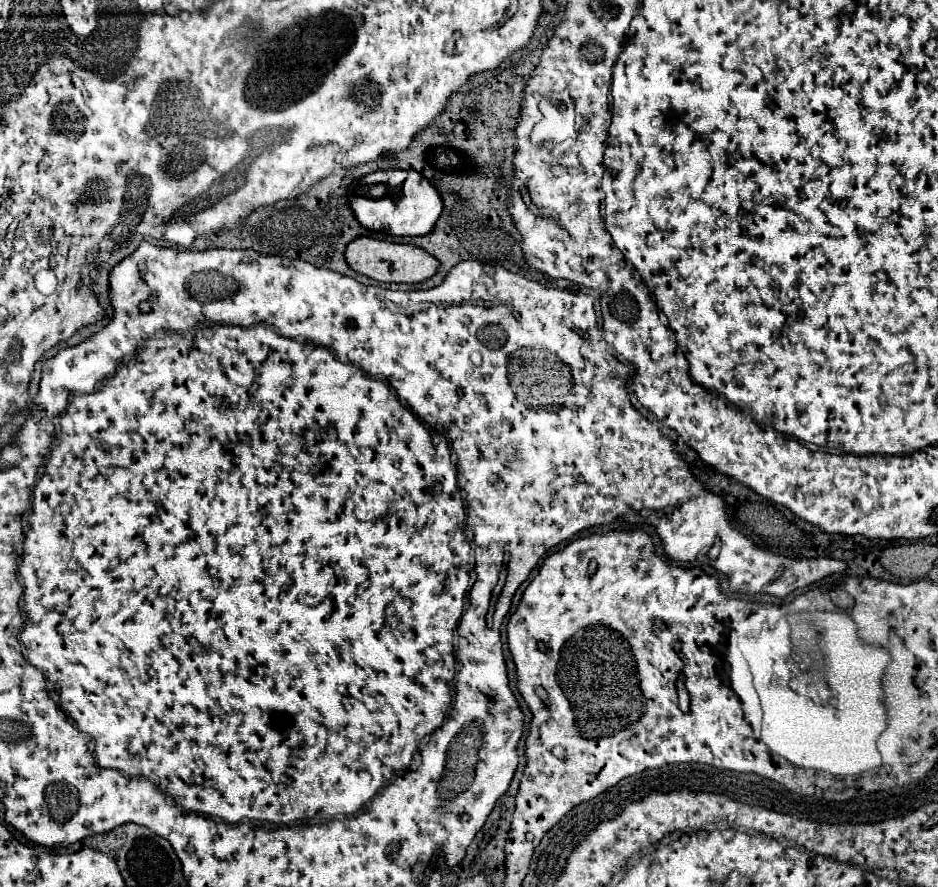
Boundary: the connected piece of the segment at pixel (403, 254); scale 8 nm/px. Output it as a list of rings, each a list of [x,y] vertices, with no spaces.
[[[373,236],[355,238],[345,250],[345,258],[355,272],[369,276],[373,280],[379,280],[379,282],[387,282],[387,284],[391,284],[391,282],[407,282],[407,284],[423,282],[423,280],[429,280],[431,276],[435,276],[441,266],[437,262],[437,258],[433,258],[433,254],[429,254],[427,250],[421,250],[419,246],[397,244],[397,242],[379,240]]]

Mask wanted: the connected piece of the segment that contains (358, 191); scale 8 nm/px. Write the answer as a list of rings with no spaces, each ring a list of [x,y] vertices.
[[[377,170],[367,174],[349,190],[349,202],[365,228],[393,236],[425,236],[433,232],[443,208],[439,190],[415,170]]]

